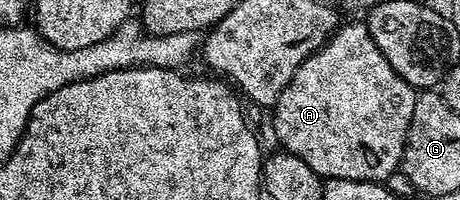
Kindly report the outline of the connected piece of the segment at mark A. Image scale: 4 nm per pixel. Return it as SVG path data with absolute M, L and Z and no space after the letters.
M362 21L351 22L348 26L343 24L336 29L335 33L328 38L327 43L317 53L309 55L300 64L297 72L293 72L291 83L275 99L275 105L273 107L273 113L275 113L275 134L279 137L280 144L283 145L280 147L286 153L305 160L305 164L309 164L309 168L313 168L313 172L317 172L319 177L324 180L328 178L340 178L341 180L361 180L362 182L382 183L391 173L400 169L405 140L409 132L409 124L413 120L413 104L415 103L416 93L416 87L409 85L401 76L397 76L397 72L393 72L389 60L385 60L381 48L377 48L377 44L369 36L366 25Z

